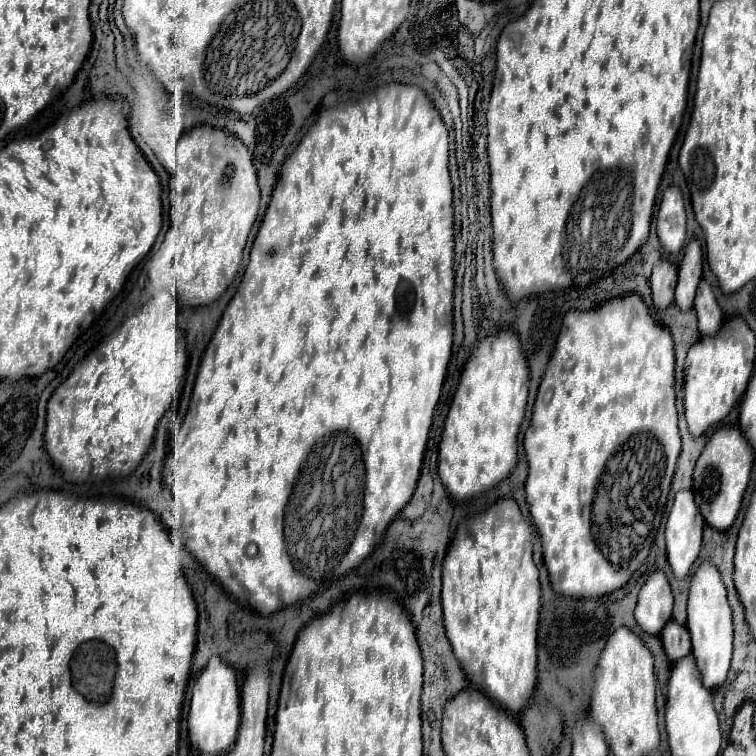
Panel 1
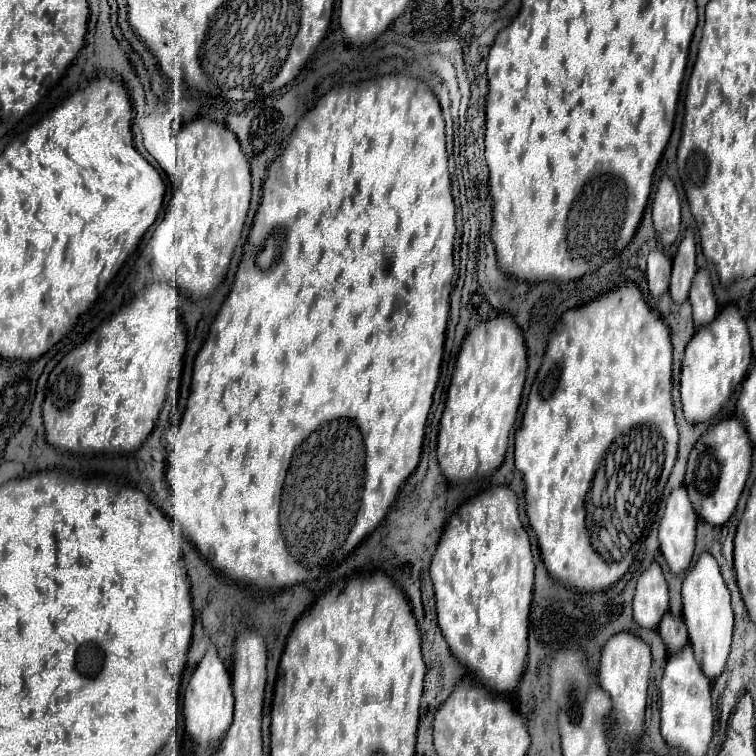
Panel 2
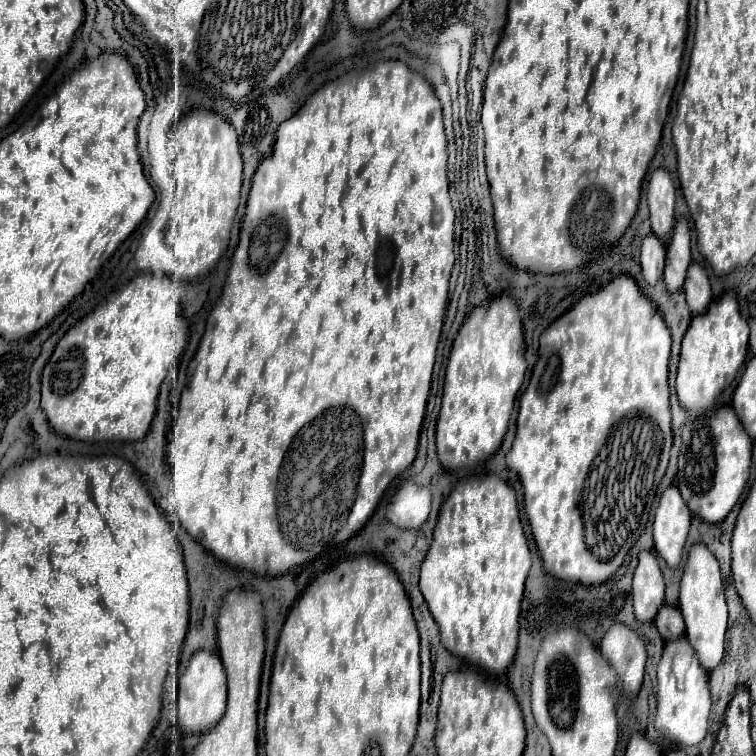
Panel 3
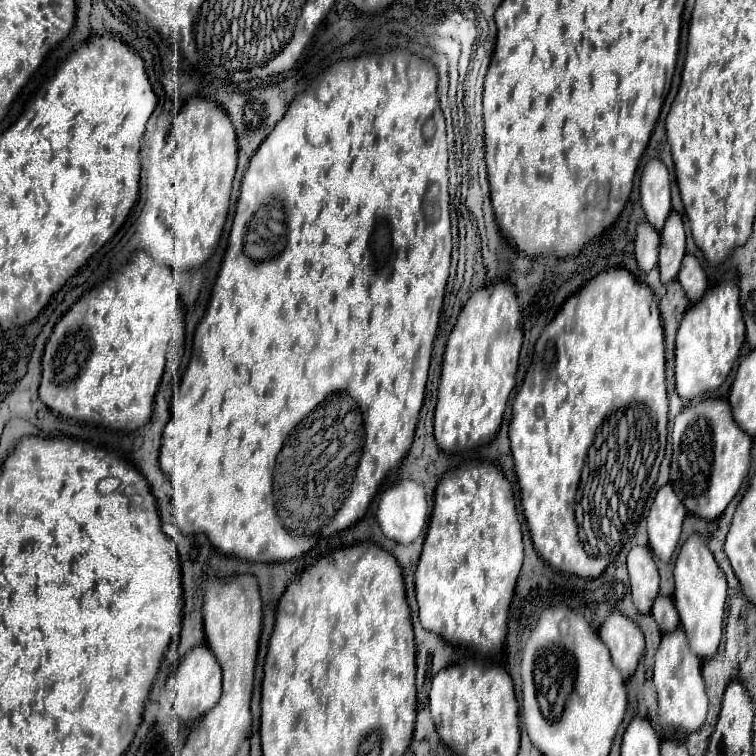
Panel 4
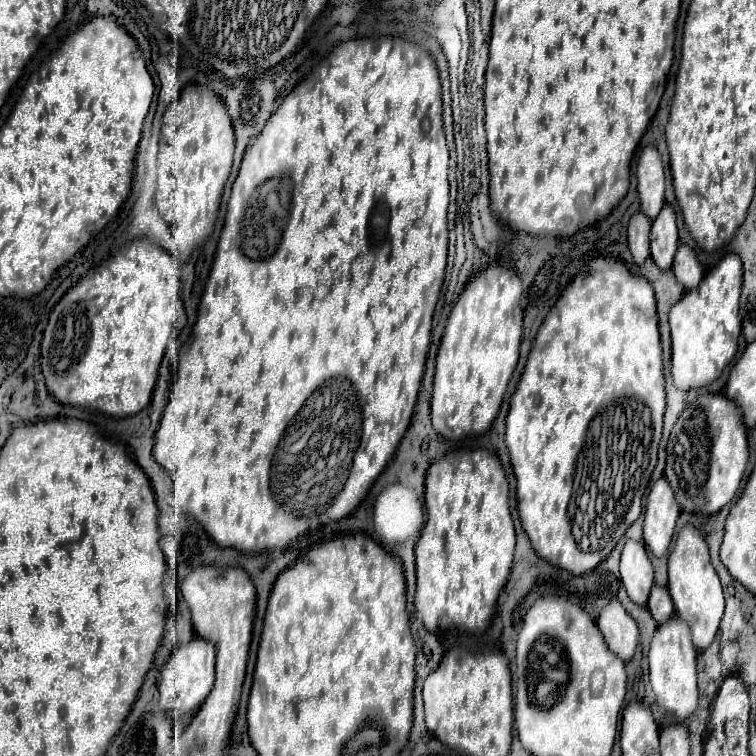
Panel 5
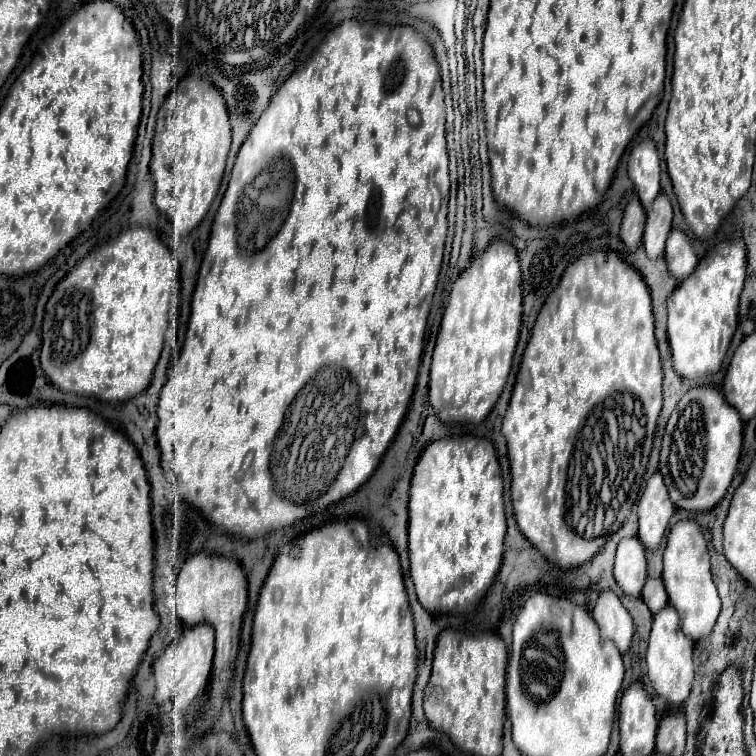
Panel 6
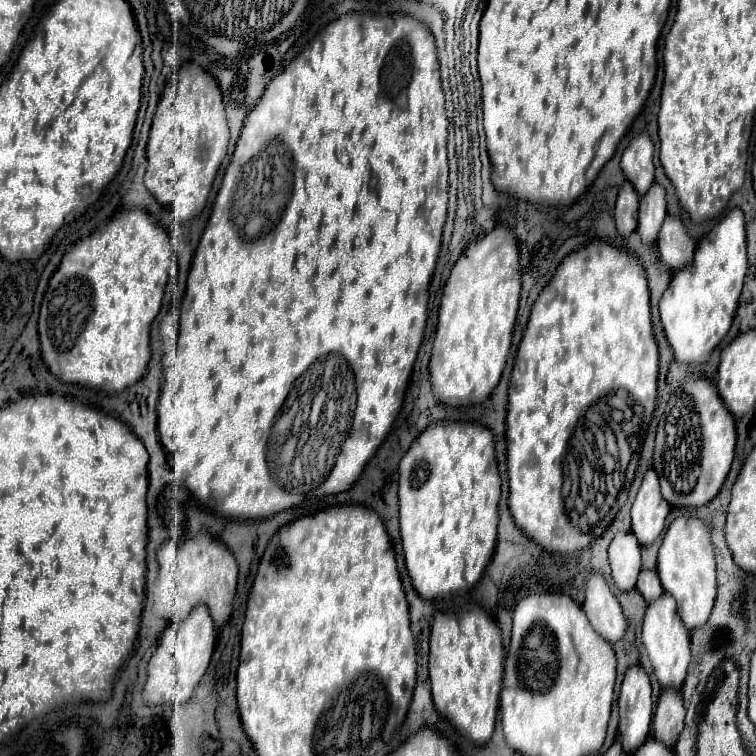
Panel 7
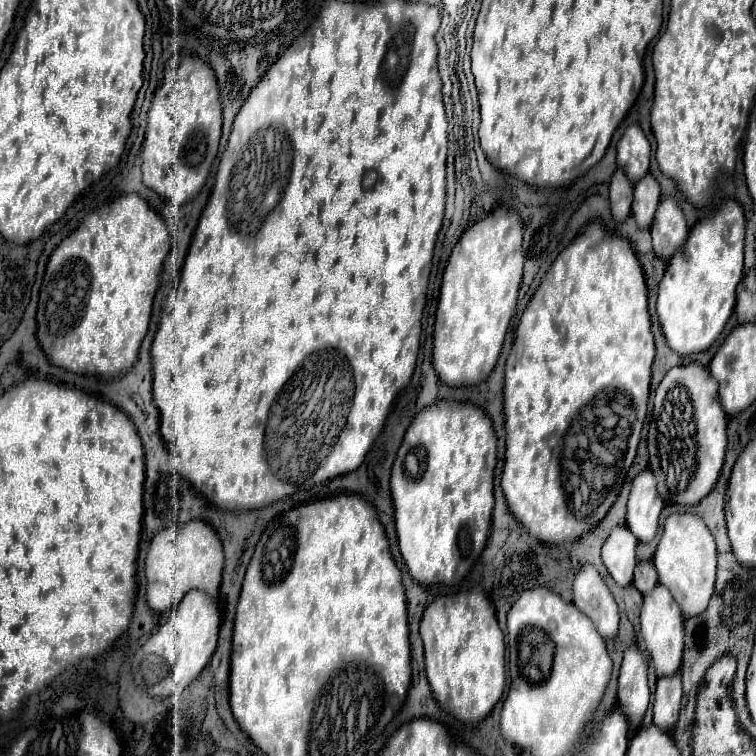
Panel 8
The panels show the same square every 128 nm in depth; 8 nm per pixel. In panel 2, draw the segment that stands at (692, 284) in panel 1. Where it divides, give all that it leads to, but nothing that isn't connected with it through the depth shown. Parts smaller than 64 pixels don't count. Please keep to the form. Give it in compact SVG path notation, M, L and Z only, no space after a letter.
M686 230L678 252L672 260L672 278L670 278L670 296L676 304L688 298L692 276L696 274L696 242L692 230Z

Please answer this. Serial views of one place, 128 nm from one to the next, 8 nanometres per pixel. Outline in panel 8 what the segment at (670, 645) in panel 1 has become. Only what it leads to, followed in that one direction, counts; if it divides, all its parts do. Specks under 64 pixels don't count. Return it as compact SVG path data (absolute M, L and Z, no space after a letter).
M642 560L636 564L634 568L634 580L632 580L632 586L638 588L642 594L646 594L648 590L652 590L652 586L656 586L658 582L658 574L656 574L656 568L650 560Z

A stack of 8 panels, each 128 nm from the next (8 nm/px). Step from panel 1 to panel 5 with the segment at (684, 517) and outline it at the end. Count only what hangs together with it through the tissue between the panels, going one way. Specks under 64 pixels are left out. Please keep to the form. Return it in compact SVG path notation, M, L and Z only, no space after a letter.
M666 478L656 480L648 498L646 498L646 516L644 516L644 544L654 556L664 556L670 546L676 518L680 516L680 506L674 500L672 488Z

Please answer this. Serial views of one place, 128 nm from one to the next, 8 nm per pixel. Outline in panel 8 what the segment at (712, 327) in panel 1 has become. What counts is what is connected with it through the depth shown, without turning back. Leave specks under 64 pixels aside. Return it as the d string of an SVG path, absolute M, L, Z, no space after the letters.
M672 196L660 198L654 222L650 226L650 234L654 252L662 260L668 260L684 244L684 238L688 236L688 226L680 206Z

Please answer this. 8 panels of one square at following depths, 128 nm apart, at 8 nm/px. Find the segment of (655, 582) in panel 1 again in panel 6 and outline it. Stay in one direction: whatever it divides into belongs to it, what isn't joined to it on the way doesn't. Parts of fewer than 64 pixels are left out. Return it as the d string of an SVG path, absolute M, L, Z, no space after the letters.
M622 538L616 548L614 578L624 594L638 598L646 578L646 558L644 546L638 538Z

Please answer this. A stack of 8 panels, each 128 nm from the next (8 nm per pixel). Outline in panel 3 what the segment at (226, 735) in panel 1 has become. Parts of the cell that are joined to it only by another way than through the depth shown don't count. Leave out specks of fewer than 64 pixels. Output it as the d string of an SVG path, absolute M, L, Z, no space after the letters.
M200 650L196 652L186 672L180 676L180 694L178 694L178 724L184 732L202 734L204 730L210 730L218 718L224 714L226 706L226 672L218 658L218 654Z

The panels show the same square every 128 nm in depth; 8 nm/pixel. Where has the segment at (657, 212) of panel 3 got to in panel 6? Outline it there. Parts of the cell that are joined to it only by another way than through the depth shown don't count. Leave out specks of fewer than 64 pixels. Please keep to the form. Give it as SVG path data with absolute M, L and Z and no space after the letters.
M650 138L638 142L628 156L628 176L634 182L636 194L644 208L660 192L660 160L658 150Z

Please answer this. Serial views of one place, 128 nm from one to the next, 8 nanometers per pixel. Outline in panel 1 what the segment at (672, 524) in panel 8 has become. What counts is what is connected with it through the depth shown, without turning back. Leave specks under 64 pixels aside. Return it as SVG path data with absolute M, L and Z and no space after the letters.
M704 560L692 576L686 628L692 638L692 654L696 658L704 686L708 686L710 690L722 686L732 658L732 610L726 600L726 586L720 578L720 572L710 560Z

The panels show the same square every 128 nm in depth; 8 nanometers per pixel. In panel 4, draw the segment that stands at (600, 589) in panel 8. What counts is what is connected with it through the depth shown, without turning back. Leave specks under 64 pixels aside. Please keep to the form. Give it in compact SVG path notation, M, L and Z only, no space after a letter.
M610 612L598 630L602 642L608 646L614 666L628 678L644 652L644 636L636 622L620 612Z

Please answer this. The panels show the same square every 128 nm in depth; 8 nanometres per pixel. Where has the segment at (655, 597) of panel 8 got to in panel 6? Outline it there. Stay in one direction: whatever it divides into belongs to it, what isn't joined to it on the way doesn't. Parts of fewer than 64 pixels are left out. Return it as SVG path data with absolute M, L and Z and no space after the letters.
M666 604L664 610L654 614L648 652L646 652L646 664L648 664L648 676L654 684L656 694L662 696L672 708L680 708L690 694L690 684L694 678L692 650L694 650L694 642L686 638L684 632L680 630L680 620L674 606Z

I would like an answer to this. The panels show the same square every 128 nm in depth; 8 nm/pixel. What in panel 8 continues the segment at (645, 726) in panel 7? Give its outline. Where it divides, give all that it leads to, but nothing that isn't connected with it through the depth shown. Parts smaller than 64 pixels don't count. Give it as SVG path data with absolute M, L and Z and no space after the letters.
M630 644L624 650L624 660L620 668L618 680L618 704L628 714L628 722L632 730L636 730L644 718L644 712L650 702L648 690L648 662L646 656L638 650L636 644Z

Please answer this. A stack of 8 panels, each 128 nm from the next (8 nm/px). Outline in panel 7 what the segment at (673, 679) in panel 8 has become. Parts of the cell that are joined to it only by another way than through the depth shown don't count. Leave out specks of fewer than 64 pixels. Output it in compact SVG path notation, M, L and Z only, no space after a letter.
M664 688L654 712L654 738L664 742L668 748L674 748L676 738L684 728L684 714L686 710L682 704L682 694L674 688Z

